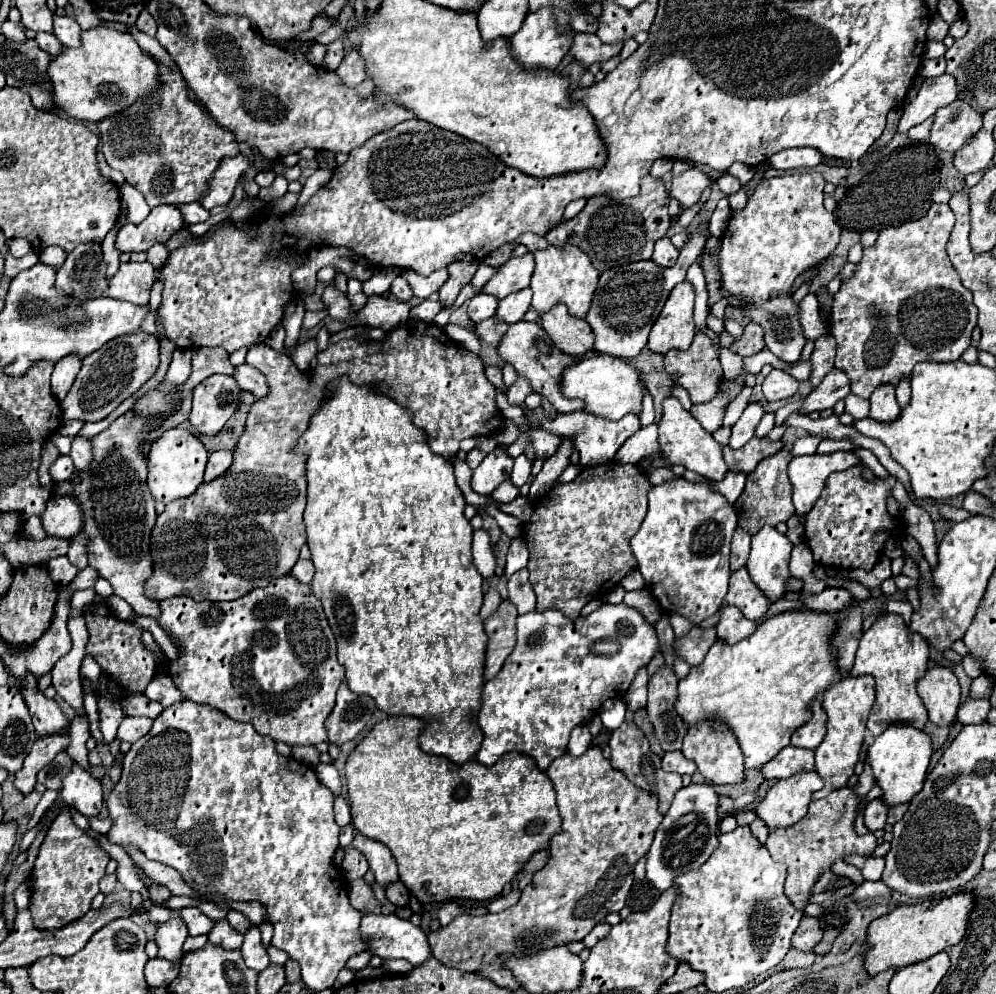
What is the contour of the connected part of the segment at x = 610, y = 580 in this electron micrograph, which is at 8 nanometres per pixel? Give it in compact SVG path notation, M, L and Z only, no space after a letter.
M613 461L601 467L585 467L575 481L555 485L543 502L535 505L531 518L524 524L523 539L529 547L527 569L537 595L537 611L555 609L567 619L577 619L591 599L601 597L611 587L619 585L627 573L637 569L629 541L637 533L637 527L641 527L641 519L645 519L649 487L651 481L639 465L621 465Z

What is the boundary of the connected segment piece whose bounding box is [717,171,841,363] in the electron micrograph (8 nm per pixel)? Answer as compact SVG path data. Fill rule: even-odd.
M817 171L763 179L757 185L755 193L749 197L745 209L731 213L721 237L721 251L717 259L717 267L721 273L721 293L725 297L749 303L747 307L737 307L743 319L761 325L765 333L765 349L787 363L795 363L799 359L807 341L799 323L799 303L793 301L793 283L801 273L827 259L835 251L841 237L841 227L835 215L827 213L827 209L823 207L823 185L825 179Z

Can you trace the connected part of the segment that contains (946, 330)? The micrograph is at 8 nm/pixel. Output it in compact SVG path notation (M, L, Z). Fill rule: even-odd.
M933 203L921 219L903 223L901 227L883 229L875 245L863 249L857 273L841 283L841 289L833 299L829 335L837 341L835 367L849 375L851 393L869 399L877 385L897 385L903 375L911 375L915 363L957 361L971 345L971 333L977 325L977 307L973 305L971 291L961 285L945 251L953 225L953 211L945 203Z

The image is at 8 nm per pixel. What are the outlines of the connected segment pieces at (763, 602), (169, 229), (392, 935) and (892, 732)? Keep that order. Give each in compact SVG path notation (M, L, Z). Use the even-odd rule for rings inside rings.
M745 567L731 573L729 593L725 595L725 603L739 607L741 613L751 621L763 619L763 615L771 607L771 599L765 593L761 593L759 587L755 587Z
M159 205L139 225L121 227L115 247L119 251L147 251L155 243L167 243L183 227L183 213L175 205Z
M363 913L361 925L359 925L359 935L365 939L367 951L381 959L407 959L413 965L421 965L423 961L429 959L429 943L421 927L413 925L407 919L399 919L395 913L391 915L375 915L375 913Z
M907 723L889 725L869 747L869 763L875 773L875 781L883 789L883 801L891 807L897 803L907 803L923 787L923 779L933 755L931 737L923 729L915 729Z

